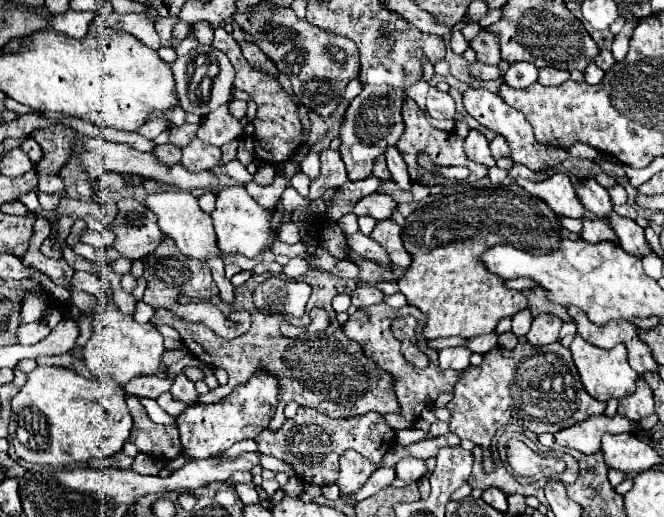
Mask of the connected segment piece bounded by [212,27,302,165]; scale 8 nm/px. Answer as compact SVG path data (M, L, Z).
M224 27L216 29L212 45L216 49L224 51L228 55L228 59L232 61L232 65L236 69L234 87L250 93L252 99L258 105L258 113L256 113L256 119L254 119L254 127L256 127L254 129L254 153L258 155L258 159L262 159L268 165L288 161L298 151L298 147L302 145L302 139L300 139L302 123L300 123L298 113L296 113L296 109L298 109L296 103L288 97L288 93L280 87L280 83L276 79L270 79L262 71L250 67L250 63L238 53L238 43L234 41L234 37L228 31L224 31Z

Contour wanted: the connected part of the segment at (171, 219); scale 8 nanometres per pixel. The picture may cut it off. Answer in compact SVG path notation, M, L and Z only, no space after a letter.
M188 191L154 193L154 195L146 197L144 205L154 211L154 215L158 217L160 229L174 239L176 247L186 257L206 261L206 257L210 257L210 253L214 253L214 257L222 257L224 255L222 249L218 249L218 239L216 239L216 233L214 233L214 225L210 221L210 215L204 213L204 211L200 211L198 199L194 195L190 195Z

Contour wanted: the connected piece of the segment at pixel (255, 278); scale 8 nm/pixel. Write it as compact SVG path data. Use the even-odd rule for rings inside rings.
M310 269L304 277L300 277L302 281L306 281L312 287L312 297L308 301L308 309L310 307L322 307L330 313L330 327L326 329L324 335L312 337L312 339L304 339L304 341L296 341L296 339L288 339L280 333L280 325L276 317L264 315L258 309L254 309L252 305L252 293L254 289L265 280L264 275L252 275L244 285L236 287L236 299L240 309L246 309L252 313L252 329L246 331L244 335L236 337L236 339L224 339L214 335L214 331L208 331L208 327L196 325L196 323L186 323L178 317L174 317L168 309L158 309L150 323L152 325L170 325L174 327L180 337L182 343L188 347L188 351L200 359L206 365L212 367L222 367L228 373L228 385L224 387L216 387L210 393L199 395L200 403L216 403L222 397L226 397L236 385L240 385L240 381L248 379L258 365L266 365L270 367L272 373L276 373L276 377L282 381L282 395L280 395L280 405L276 409L276 417L280 417L282 407L288 401L296 401L302 407L310 407L316 409L328 417L340 419L340 417L356 417L356 415L364 415L370 411L376 413L398 413L400 405L394 397L392 391L392 377L388 373L382 373L382 369L378 369L364 353L362 347L354 341L350 341L340 323L336 321L336 313L332 309L332 299L336 295L350 295L356 289L356 283L350 279L342 279L334 273L322 271L322 269Z

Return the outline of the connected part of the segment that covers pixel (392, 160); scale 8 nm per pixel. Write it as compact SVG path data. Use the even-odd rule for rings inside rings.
M388 147L388 151L384 153L386 157L386 163L388 163L388 169L392 173L392 181L400 187L400 189L410 189L412 181L410 181L410 175L408 175L408 167L402 159L402 155L398 153L396 147Z

